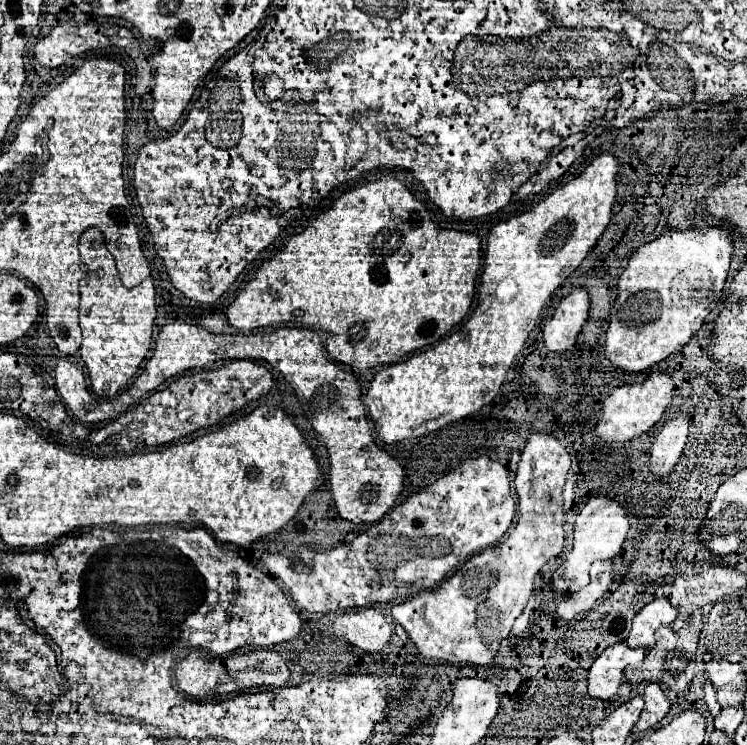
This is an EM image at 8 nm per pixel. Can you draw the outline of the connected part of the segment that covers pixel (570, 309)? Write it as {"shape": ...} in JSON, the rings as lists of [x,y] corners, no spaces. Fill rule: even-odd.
{"shape":[[[575,288],[561,300],[553,316],[543,326],[543,340],[551,352],[567,352],[575,346],[583,324],[589,318],[589,296]]]}

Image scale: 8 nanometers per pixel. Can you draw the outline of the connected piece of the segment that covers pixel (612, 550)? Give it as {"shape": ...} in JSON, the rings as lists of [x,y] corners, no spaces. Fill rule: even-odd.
{"shape":[[[591,498],[575,522],[575,538],[573,538],[573,550],[565,558],[565,562],[555,570],[553,574],[553,590],[557,594],[575,594],[583,586],[589,584],[589,566],[595,560],[611,560],[619,554],[625,534],[629,530],[627,512],[621,508],[619,502],[611,498]]]}

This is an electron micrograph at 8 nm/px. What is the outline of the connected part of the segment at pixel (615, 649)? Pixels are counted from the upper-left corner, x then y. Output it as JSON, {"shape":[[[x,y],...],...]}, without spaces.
{"shape":[[[625,642],[605,648],[589,668],[589,686],[603,692],[617,692],[623,682],[623,670],[629,664],[639,664],[645,658],[645,648],[629,648]]]}

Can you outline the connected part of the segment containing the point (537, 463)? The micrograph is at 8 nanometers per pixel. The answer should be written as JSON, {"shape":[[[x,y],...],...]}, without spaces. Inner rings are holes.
{"shape":[[[541,432],[531,434],[525,450],[521,452],[519,470],[515,476],[519,520],[513,528],[513,534],[509,534],[503,544],[471,556],[441,586],[425,590],[415,598],[391,608],[393,620],[407,630],[421,656],[435,660],[459,656],[457,662],[473,662],[483,666],[489,660],[489,652],[479,652],[479,648],[491,648],[493,652],[491,632],[495,632],[497,638],[509,636],[515,618],[523,612],[533,592],[533,580],[543,562],[561,552],[565,540],[561,490],[570,466],[571,457],[559,440]],[[481,630],[489,630],[489,636],[479,636],[483,634]]]}

